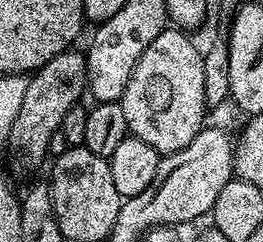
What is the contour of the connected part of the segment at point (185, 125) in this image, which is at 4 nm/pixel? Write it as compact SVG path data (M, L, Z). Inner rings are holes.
M168 28L151 41L149 46L141 52L121 99L128 131L134 137L145 140L145 144L149 144L163 156L185 148L185 144L193 140L193 136L199 133L204 125L203 110L208 109L205 100L203 54L183 34L186 33L182 29Z

